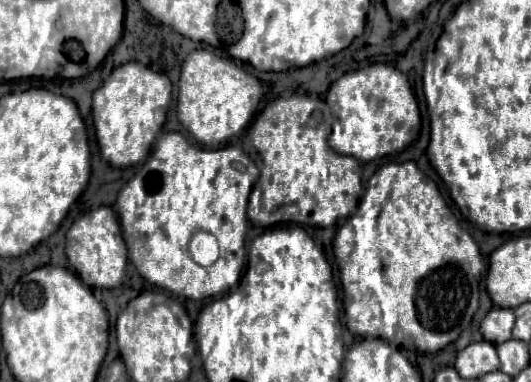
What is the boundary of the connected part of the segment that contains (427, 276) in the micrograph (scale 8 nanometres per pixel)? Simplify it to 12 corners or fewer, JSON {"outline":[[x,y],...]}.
{"outline":[[413,161],[333,247],[347,329],[437,353],[479,307],[479,247]]}

